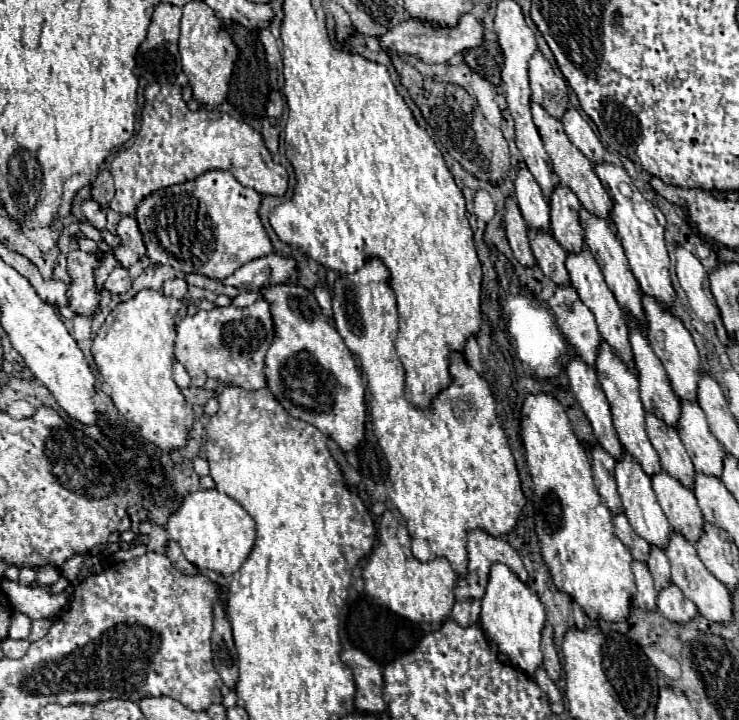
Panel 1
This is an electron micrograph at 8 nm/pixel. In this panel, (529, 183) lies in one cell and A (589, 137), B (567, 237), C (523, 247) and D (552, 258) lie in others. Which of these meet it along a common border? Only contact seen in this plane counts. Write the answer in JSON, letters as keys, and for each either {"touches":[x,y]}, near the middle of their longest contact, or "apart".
{"A":"apart","B":{"touches":[549,215]},"C":{"touches":[521,213]},"D":{"touches":[539,230]}}

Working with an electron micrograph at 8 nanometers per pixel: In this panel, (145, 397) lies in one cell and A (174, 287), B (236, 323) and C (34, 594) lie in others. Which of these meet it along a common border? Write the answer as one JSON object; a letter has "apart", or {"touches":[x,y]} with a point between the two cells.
{"A":{"touches":[171,296]},"B":{"touches":[174,341]},"C":"apart"}

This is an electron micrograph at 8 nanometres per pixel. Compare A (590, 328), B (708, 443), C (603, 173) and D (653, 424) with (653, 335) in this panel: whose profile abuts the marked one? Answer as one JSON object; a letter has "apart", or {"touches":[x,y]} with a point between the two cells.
{"A":"apart","B":{"touches":[688,401]},"C":{"touches":[657,301]},"D":"apart"}

